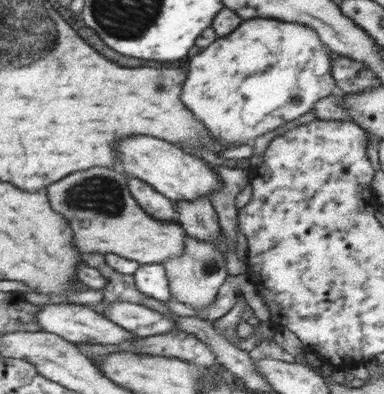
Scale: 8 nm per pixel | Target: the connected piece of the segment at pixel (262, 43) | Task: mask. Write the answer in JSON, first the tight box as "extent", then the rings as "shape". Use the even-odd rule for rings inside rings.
{"extent":[184,17,334,147],"shape":[[[255,17],[242,21],[232,33],[220,37],[220,41],[216,39],[190,59],[184,103],[188,103],[188,111],[196,115],[217,142],[236,147],[250,144],[263,133],[310,112],[319,99],[332,93],[334,80],[330,77],[328,49],[316,37],[316,31],[306,24]]]}

